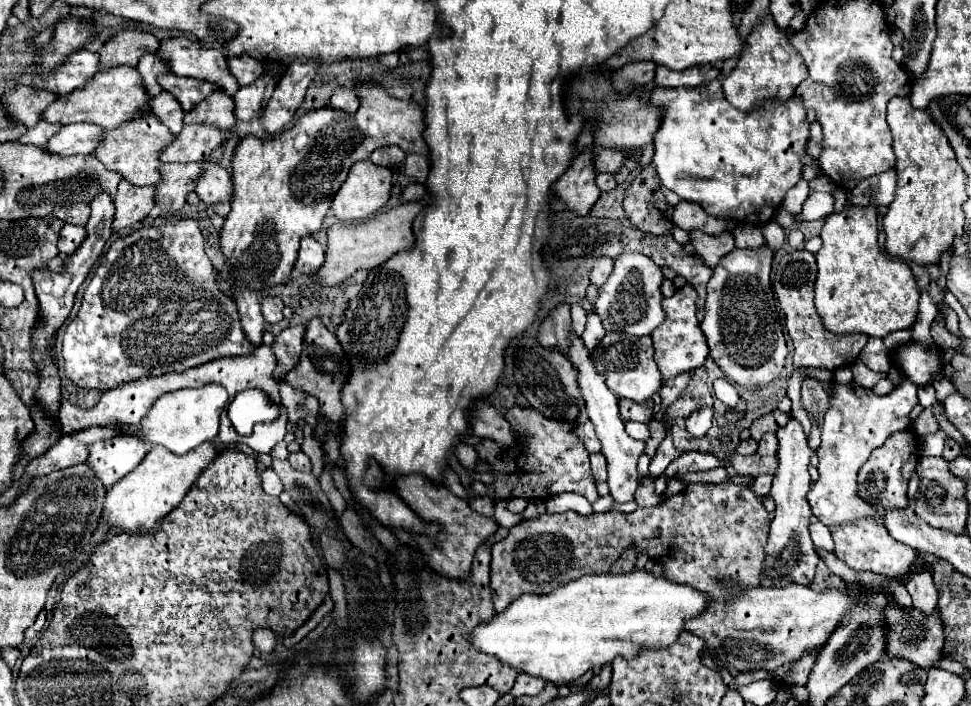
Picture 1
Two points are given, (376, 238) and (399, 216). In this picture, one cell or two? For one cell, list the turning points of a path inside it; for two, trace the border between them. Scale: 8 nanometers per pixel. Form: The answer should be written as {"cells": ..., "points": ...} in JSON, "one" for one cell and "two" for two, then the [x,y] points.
{"cells":"one","points":[[392,233]]}

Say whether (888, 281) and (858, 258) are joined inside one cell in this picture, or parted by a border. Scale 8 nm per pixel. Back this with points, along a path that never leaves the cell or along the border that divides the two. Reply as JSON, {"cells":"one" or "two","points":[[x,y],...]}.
{"cells":"one","points":[[875,272]]}

